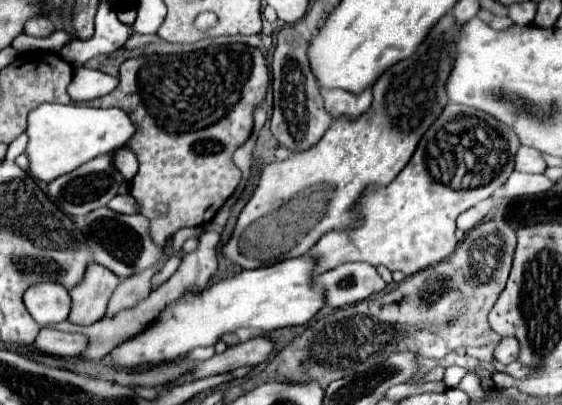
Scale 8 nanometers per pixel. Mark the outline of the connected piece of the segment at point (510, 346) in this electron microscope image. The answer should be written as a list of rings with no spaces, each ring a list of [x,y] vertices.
[[[505,338],[499,342],[499,346],[493,352],[493,360],[501,362],[501,364],[509,364],[517,358],[519,354],[519,342],[515,342],[515,338]]]

